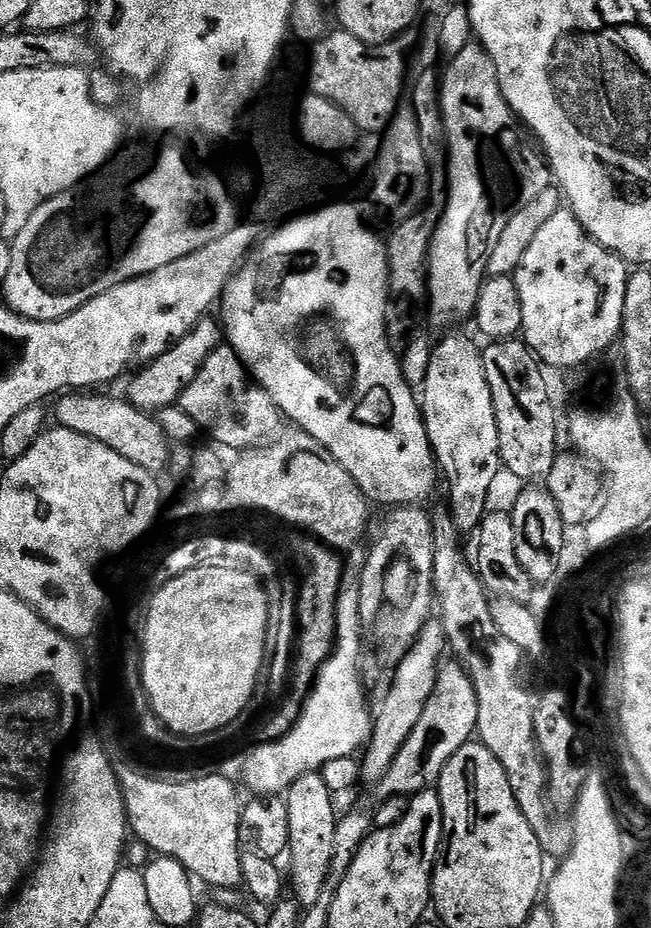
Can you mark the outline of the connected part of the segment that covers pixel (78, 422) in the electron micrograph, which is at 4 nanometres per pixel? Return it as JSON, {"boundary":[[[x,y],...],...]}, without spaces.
{"boundary":[[[100,394],[61,395],[55,401],[57,402],[55,423],[86,438],[94,438],[102,442],[102,446],[110,446],[110,450],[122,454],[122,458],[142,466],[150,473],[160,474],[163,468],[165,471],[170,464],[170,441],[166,438],[162,426],[158,426],[155,415],[136,408],[128,403],[127,399],[115,400],[112,396],[96,395]]]}

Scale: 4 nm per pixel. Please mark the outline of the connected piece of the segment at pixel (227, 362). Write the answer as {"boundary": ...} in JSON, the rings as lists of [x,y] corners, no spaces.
{"boundary":[[[231,346],[213,350],[198,370],[194,382],[186,386],[178,401],[180,408],[194,418],[194,422],[221,449],[247,450],[263,445],[281,431],[282,413],[270,394],[252,379],[240,355]]]}

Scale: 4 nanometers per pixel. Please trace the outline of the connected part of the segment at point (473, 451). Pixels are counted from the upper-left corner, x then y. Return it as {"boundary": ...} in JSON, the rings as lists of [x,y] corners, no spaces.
{"boundary":[[[448,336],[441,344],[437,343],[432,350],[432,361],[430,362],[430,374],[426,374],[426,386],[422,389],[422,411],[424,413],[424,425],[428,441],[432,447],[432,453],[436,455],[437,461],[442,462],[442,468],[448,471],[448,488],[452,491],[452,502],[450,509],[453,522],[459,533],[475,533],[479,529],[481,522],[484,521],[486,513],[489,511],[488,491],[496,484],[500,472],[502,476],[502,465],[500,462],[500,451],[498,450],[498,418],[494,418],[494,398],[490,394],[490,382],[486,382],[486,366],[484,365],[484,354],[481,345],[475,344],[468,336]]]}

